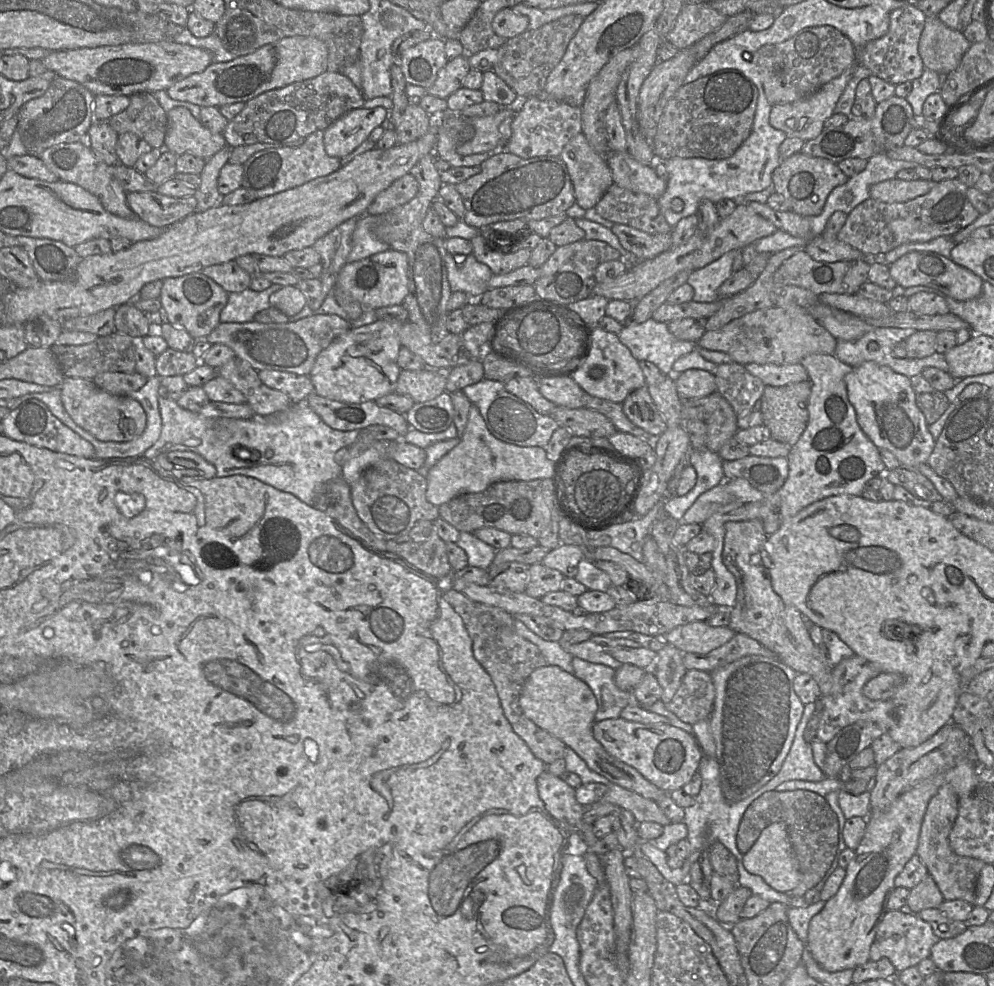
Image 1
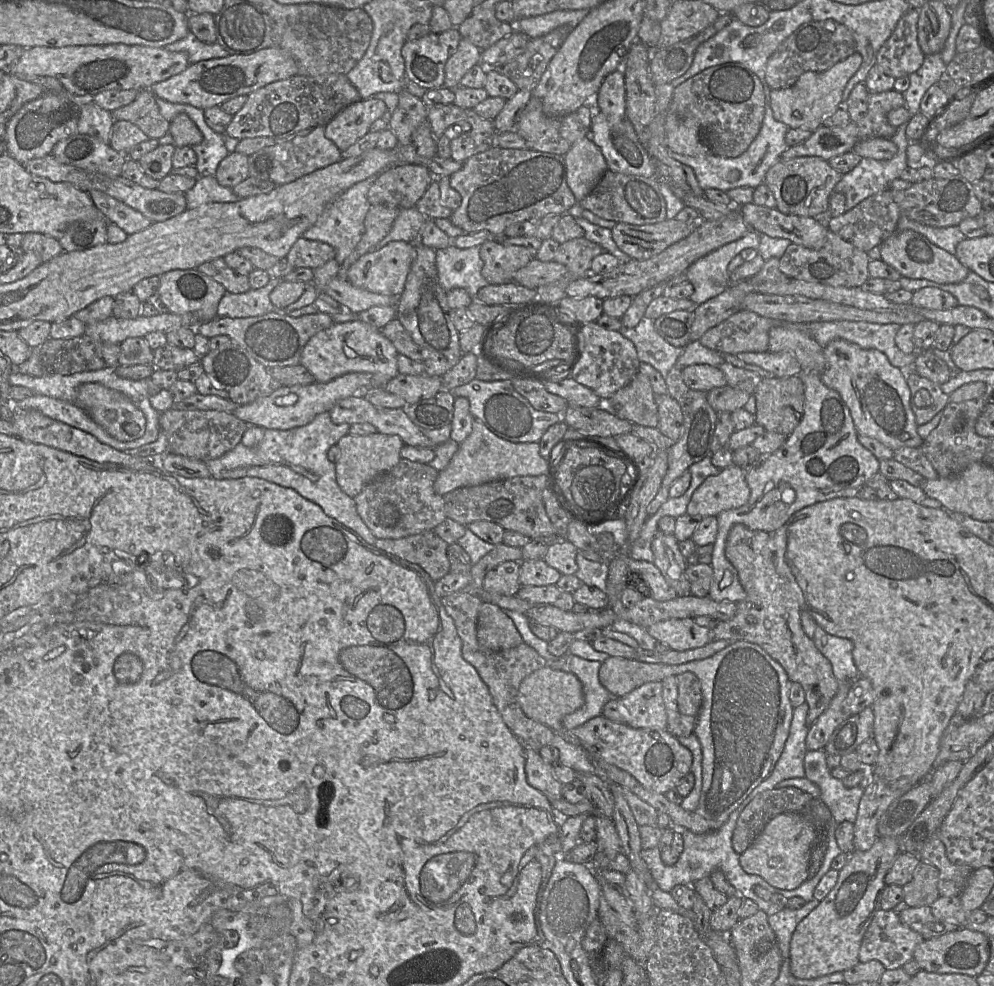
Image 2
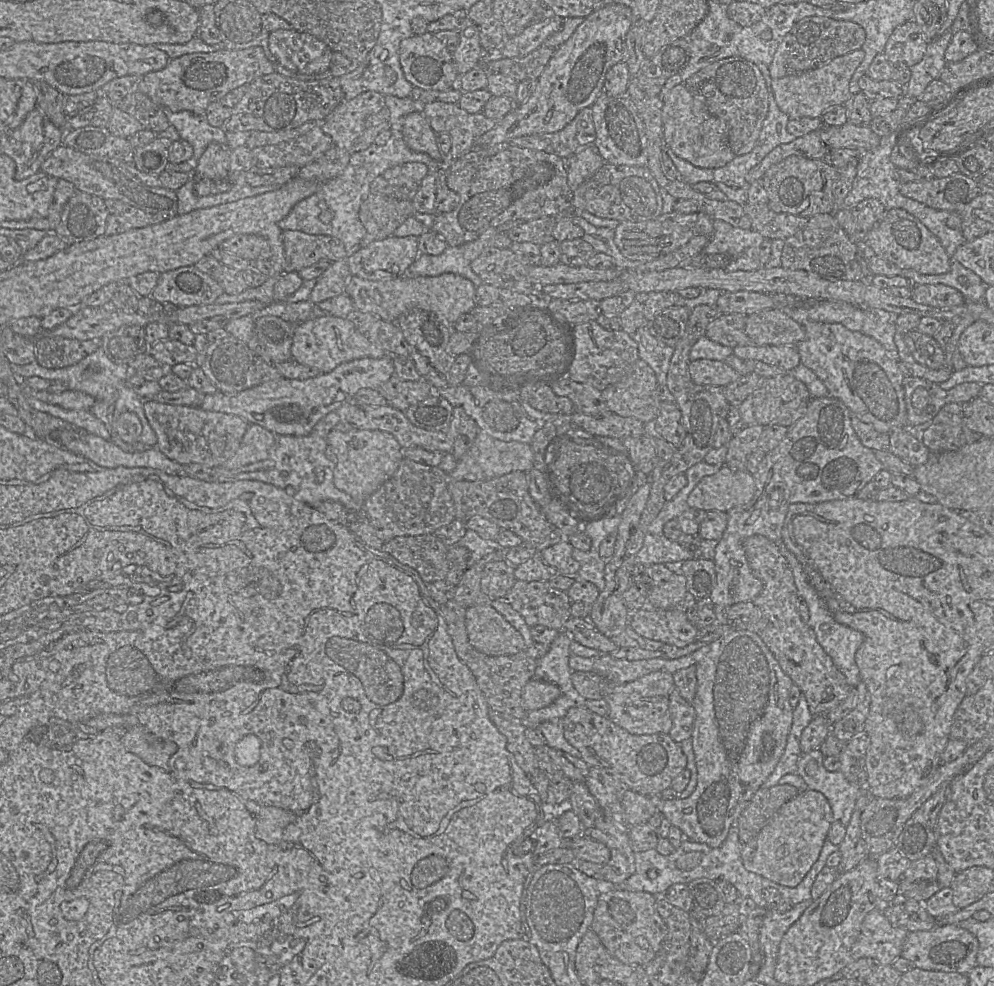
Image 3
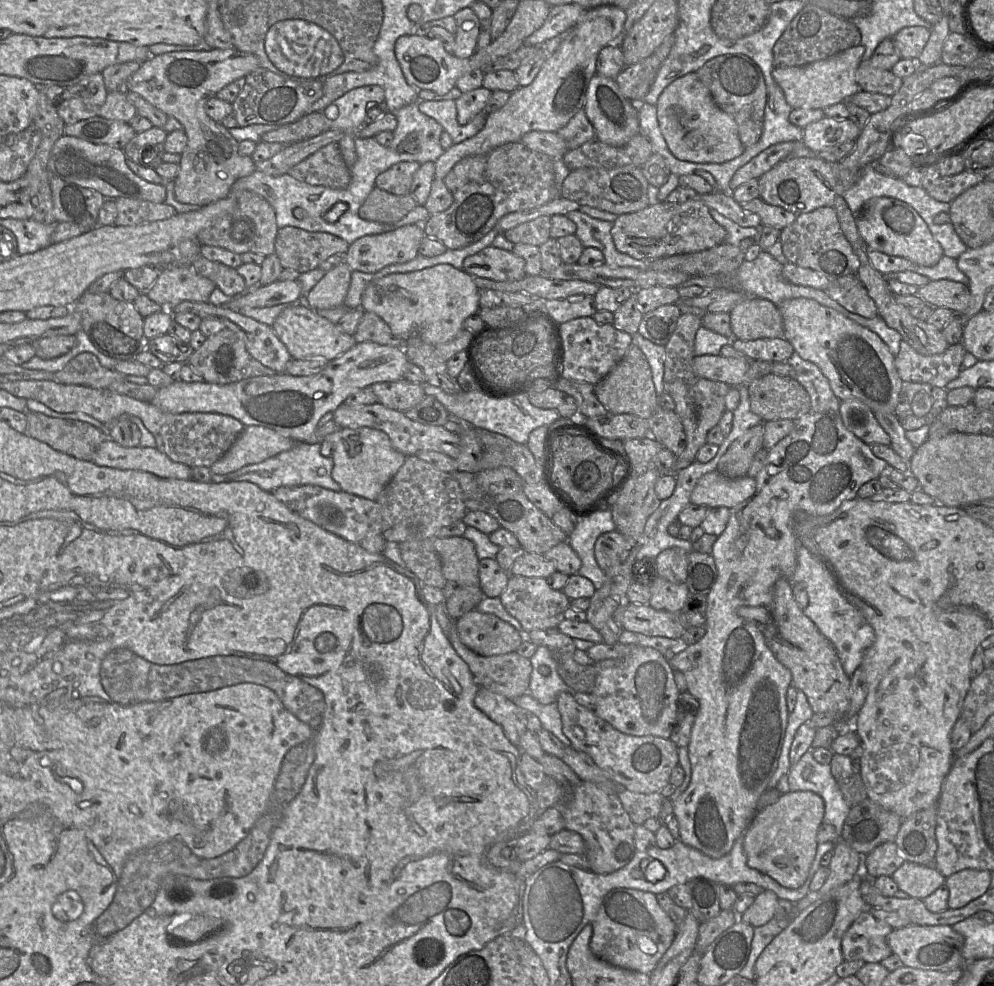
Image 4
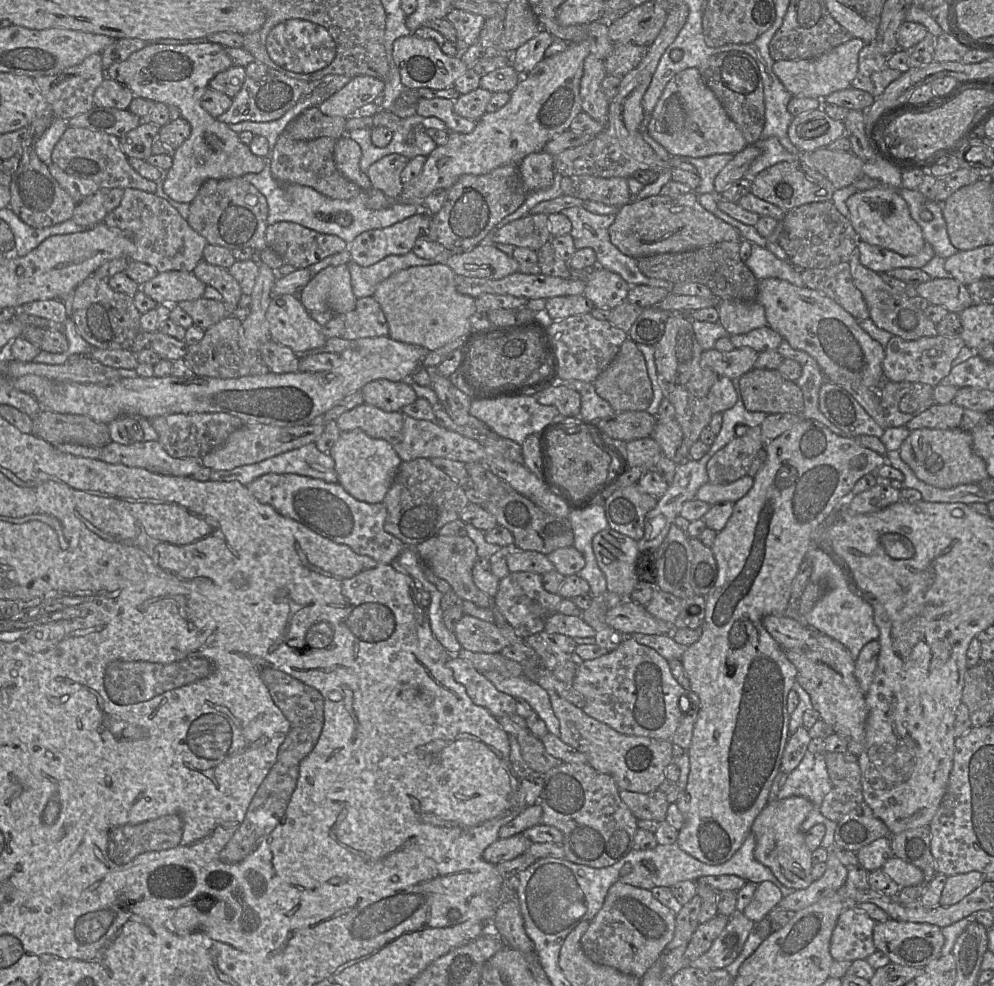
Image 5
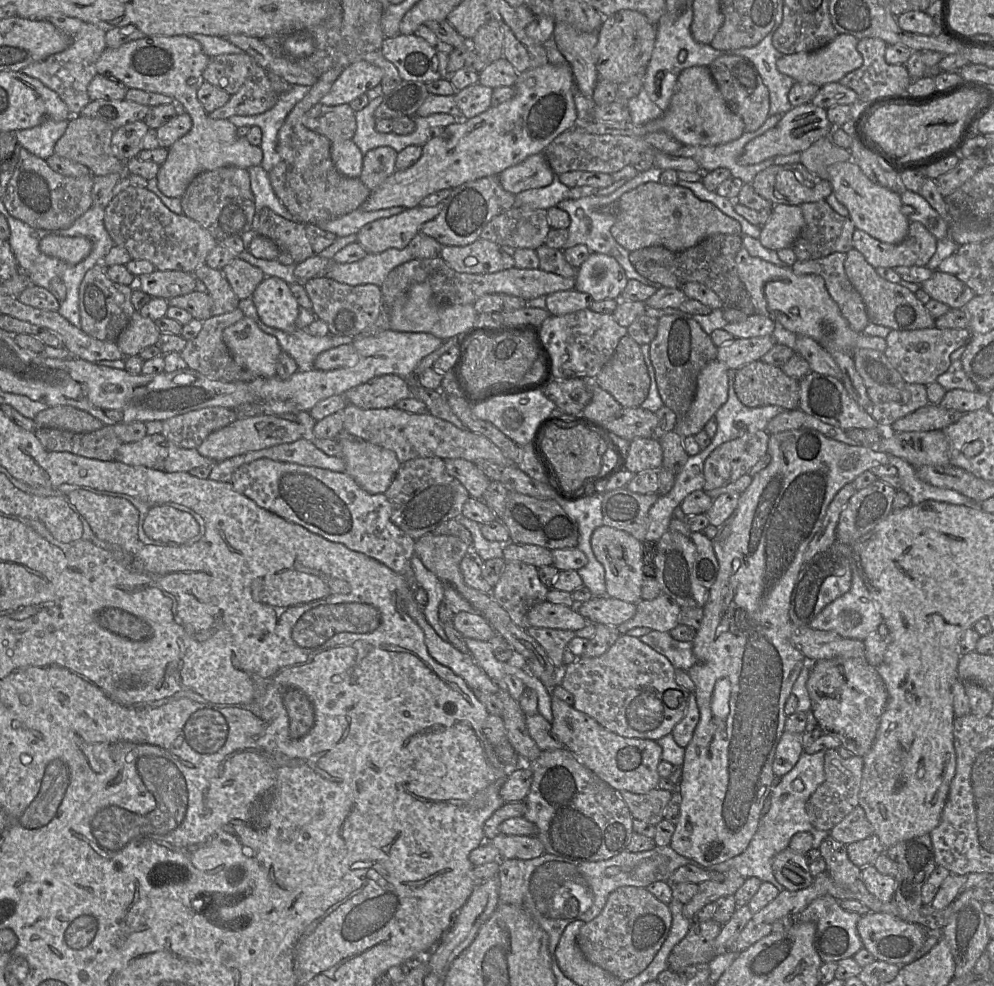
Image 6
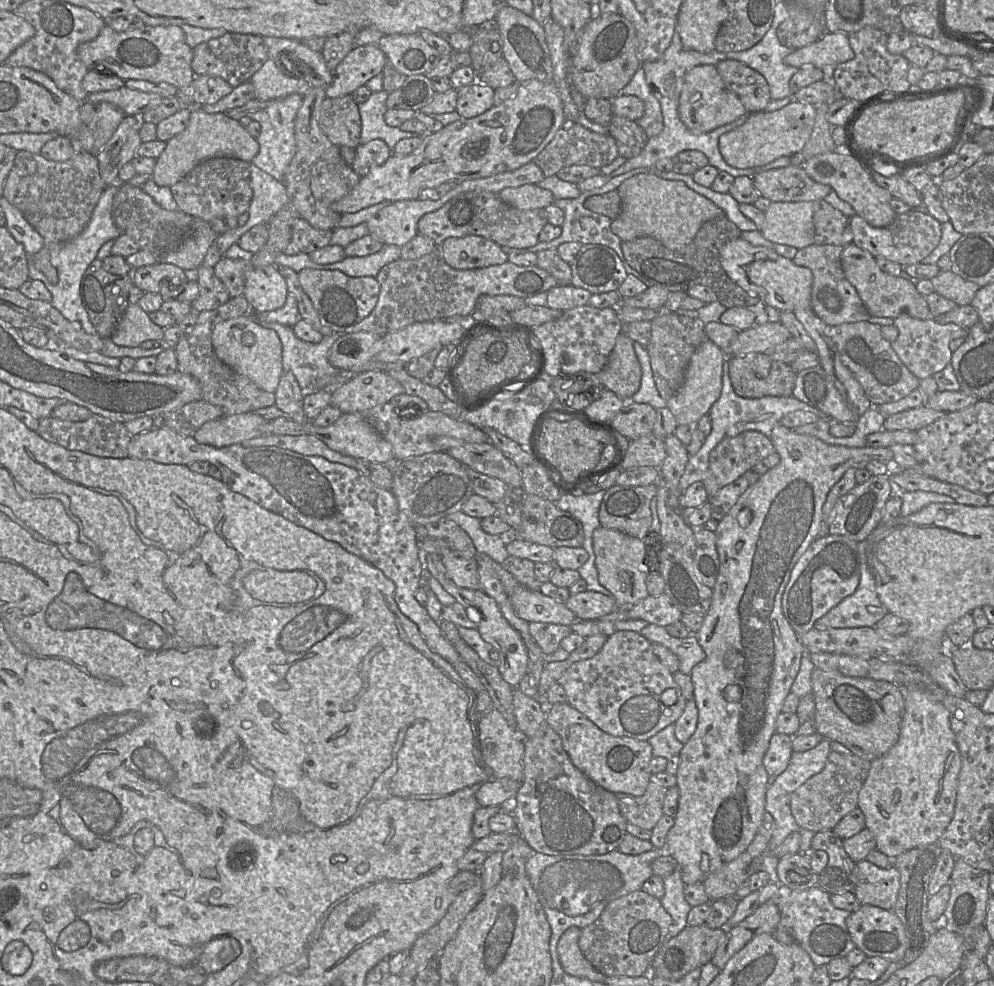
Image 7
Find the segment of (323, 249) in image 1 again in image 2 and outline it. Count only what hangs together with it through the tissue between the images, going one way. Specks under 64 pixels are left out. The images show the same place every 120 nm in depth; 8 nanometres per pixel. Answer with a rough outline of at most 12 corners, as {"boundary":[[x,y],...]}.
{"boundary":[[376,176],[326,206],[306,239],[331,245],[340,265],[365,232]]}

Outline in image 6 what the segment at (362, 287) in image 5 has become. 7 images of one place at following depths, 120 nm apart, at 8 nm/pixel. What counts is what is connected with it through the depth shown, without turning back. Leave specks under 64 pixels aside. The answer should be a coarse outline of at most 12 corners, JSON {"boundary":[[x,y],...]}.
{"boundary":[[406,248],[332,263],[319,276],[379,287],[397,266],[415,259]]}

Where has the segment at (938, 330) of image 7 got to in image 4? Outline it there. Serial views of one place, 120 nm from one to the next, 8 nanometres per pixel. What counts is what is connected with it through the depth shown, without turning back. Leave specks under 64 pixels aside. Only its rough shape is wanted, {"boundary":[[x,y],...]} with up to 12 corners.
{"boundary":[[901,340],[902,381],[944,388],[958,376],[963,345],[922,355]]}

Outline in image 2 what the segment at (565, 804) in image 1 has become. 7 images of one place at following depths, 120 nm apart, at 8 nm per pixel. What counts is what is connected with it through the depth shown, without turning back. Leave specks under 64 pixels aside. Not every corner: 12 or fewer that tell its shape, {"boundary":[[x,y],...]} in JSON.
{"boundary":[[525,748],[527,782],[549,801],[563,798],[563,784],[539,752]]}

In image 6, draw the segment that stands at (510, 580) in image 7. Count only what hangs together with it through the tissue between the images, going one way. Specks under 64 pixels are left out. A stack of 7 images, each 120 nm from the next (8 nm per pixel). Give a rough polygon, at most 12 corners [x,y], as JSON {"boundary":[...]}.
{"boundary":[[548,600],[527,613],[530,626],[576,631],[590,623]]}

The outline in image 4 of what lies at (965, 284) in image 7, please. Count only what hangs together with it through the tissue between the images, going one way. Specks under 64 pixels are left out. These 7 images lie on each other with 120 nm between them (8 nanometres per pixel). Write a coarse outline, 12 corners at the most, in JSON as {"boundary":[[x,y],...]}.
{"boundary":[[947,279],[929,281],[916,296],[933,308],[962,314],[968,286]]}

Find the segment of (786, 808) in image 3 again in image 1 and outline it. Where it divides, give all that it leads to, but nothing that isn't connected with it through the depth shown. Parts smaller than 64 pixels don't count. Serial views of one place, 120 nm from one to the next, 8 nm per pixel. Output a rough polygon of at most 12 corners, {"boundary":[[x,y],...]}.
{"boundary":[[786,825],[766,827],[745,870],[786,893],[800,872]]}

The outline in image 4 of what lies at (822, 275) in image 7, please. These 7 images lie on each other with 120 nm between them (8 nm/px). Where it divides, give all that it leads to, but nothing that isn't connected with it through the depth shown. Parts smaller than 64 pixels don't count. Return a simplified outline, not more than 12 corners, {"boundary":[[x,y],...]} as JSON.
{"boundary":[[856,275],[833,278],[824,292],[851,313],[878,316]]}

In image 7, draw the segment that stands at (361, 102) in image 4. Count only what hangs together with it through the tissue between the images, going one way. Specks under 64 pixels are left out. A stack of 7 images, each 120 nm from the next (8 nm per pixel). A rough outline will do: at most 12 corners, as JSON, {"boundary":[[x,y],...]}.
{"boundary":[[377,45],[354,47],[332,72],[327,98],[351,95],[382,73]]}

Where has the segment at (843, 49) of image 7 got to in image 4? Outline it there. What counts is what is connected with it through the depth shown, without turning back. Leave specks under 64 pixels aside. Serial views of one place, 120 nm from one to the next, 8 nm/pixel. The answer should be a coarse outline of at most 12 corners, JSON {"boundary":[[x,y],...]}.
{"boundary":[[860,44],[773,68],[792,109],[823,110],[860,91]]}

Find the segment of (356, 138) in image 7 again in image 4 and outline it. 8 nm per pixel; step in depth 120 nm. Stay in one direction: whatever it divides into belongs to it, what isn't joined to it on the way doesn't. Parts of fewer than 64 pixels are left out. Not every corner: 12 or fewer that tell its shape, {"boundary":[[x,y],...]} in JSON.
{"boundary":[[318,111],[261,136],[262,142],[288,145],[328,130]]}

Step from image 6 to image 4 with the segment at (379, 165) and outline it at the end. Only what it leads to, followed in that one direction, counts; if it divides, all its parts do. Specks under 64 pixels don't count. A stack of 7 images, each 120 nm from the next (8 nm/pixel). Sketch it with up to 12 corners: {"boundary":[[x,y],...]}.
{"boundary":[[396,163],[377,176],[375,187],[408,195],[420,165]]}

